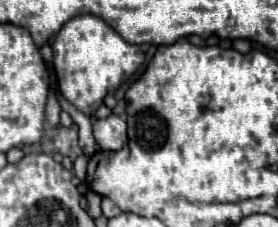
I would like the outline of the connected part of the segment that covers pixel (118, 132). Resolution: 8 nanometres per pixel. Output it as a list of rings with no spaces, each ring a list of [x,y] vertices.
[[[110,115],[106,119],[94,119],[92,123],[94,139],[102,149],[118,151],[126,145],[126,121],[118,115]]]

